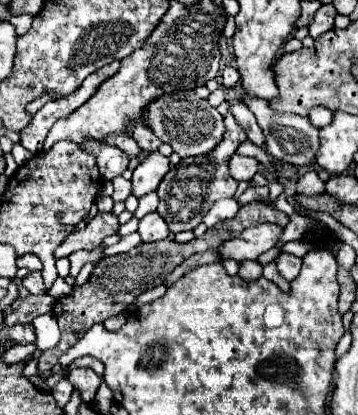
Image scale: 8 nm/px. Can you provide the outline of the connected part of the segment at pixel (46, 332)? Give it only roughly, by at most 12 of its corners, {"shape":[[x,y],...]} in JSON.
{"shape":[[52,312],[37,316],[35,326],[39,350],[51,349],[60,330]]}

